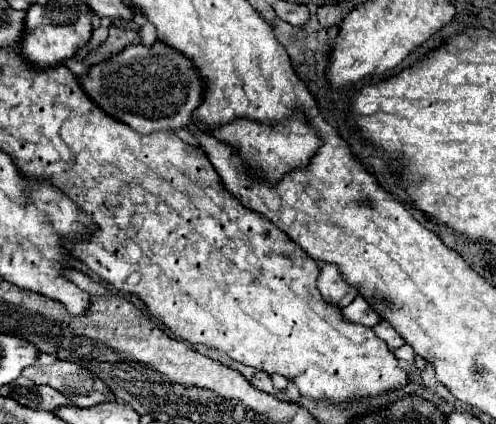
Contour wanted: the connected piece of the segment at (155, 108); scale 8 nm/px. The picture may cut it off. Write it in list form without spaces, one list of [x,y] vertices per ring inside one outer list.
[[[156,42],[154,46],[128,46],[118,56],[112,56],[106,62],[100,62],[90,68],[88,76],[82,76],[84,90],[90,94],[90,98],[110,116],[114,116],[120,122],[126,122],[140,134],[148,134],[154,130],[172,130],[182,128],[192,122],[192,110],[200,104],[202,96],[202,82],[194,70],[194,66],[184,58],[180,52],[172,50],[170,46]]]

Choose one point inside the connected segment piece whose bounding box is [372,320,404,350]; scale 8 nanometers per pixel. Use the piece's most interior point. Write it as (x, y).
(384, 330)

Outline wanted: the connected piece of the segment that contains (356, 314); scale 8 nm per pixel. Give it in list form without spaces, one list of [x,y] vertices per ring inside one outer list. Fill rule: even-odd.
[[[358,296],[348,308],[342,308],[342,318],[362,326],[374,326],[376,322],[380,322],[380,316],[376,314],[376,310],[362,296]]]

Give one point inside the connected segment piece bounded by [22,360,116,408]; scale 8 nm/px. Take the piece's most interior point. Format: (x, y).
(82, 388)

